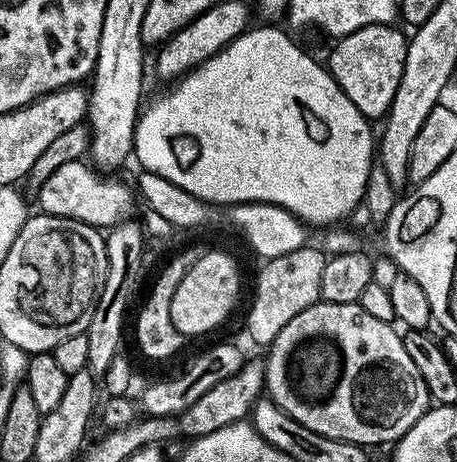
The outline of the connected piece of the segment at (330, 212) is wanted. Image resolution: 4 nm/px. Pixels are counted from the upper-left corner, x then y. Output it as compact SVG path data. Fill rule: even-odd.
M262 24L259 30L247 29L239 38L232 40L223 50L216 52L204 64L195 66L188 74L173 83L174 86L163 98L158 98L150 107L138 115L138 124L134 128L133 157L138 157L139 167L142 170L151 170L153 174L164 176L164 180L172 180L184 192L192 192L192 196L202 199L203 202L217 204L241 204L244 202L271 202L273 206L284 208L290 214L294 214L303 224L311 227L322 226L330 228L341 218L349 219L354 211L363 205L366 198L366 183L370 180L370 171L376 162L376 134L370 131L371 123L344 96L344 92L336 84L336 80L330 75L329 69L322 66L310 54L305 54L288 35L282 30L277 30L277 25Z

